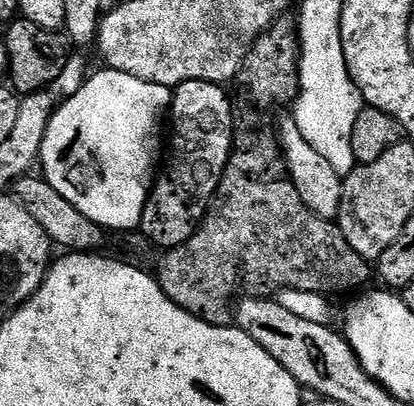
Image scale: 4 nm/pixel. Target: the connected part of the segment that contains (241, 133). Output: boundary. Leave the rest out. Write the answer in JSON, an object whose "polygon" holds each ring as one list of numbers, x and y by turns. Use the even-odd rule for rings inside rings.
{"polygon":[[296,18,277,19,254,41,235,83,238,87,233,99,233,148,213,203,195,234,183,245,168,248,155,270,157,283,169,300,216,327,227,327,234,322,235,301,242,297,265,297,287,289,307,289,307,293,326,297,332,296,332,291,357,293,370,286,369,271,371,275,370,260,359,257,347,245,347,237,343,237,336,222,319,217,303,205,303,197,299,197,299,189,291,181,281,152,273,114,280,103,292,104,301,89,301,38,297,36]]}

